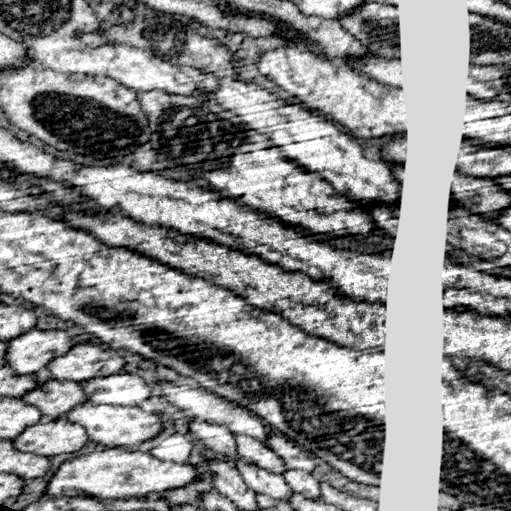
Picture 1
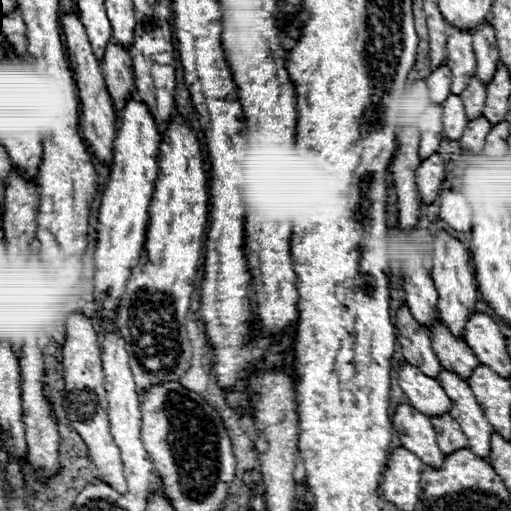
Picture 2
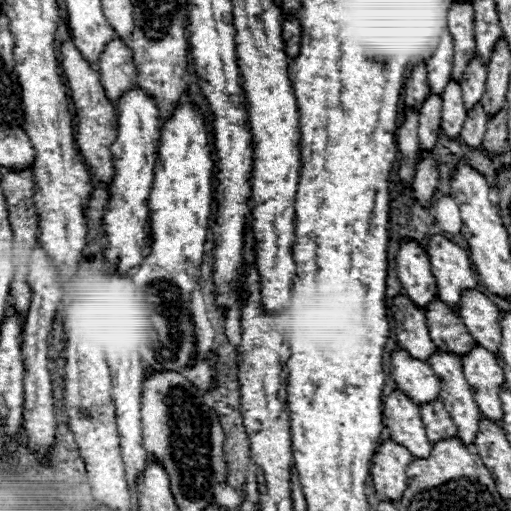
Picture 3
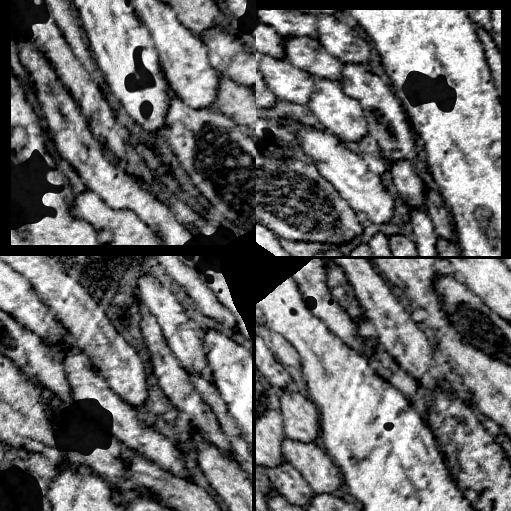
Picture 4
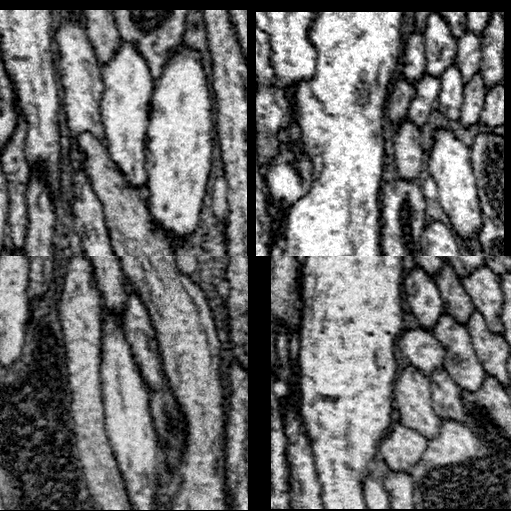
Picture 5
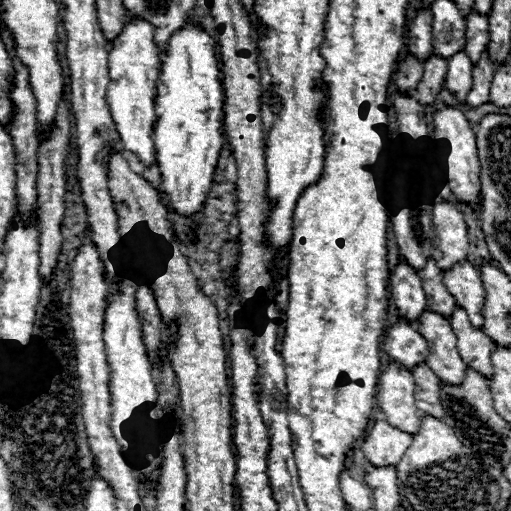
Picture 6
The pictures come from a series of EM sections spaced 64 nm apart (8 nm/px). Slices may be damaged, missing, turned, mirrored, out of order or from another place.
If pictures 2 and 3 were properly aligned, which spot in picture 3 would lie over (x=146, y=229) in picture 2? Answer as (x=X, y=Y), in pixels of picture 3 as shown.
(x=148, y=228)

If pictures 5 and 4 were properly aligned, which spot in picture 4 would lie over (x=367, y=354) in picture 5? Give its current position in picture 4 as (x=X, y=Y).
(x=380, y=483)

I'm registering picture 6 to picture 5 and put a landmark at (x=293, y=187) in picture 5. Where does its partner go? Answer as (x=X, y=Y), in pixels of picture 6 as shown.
(x=301, y=176)

